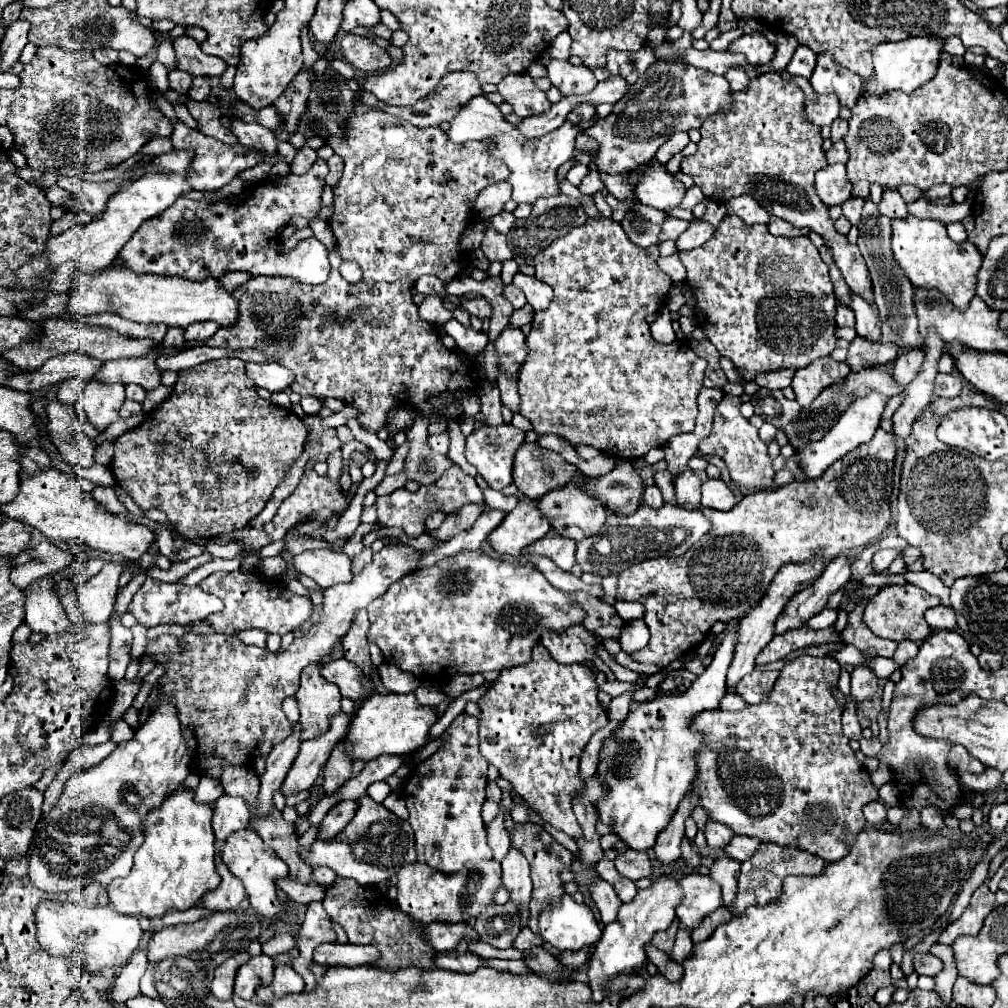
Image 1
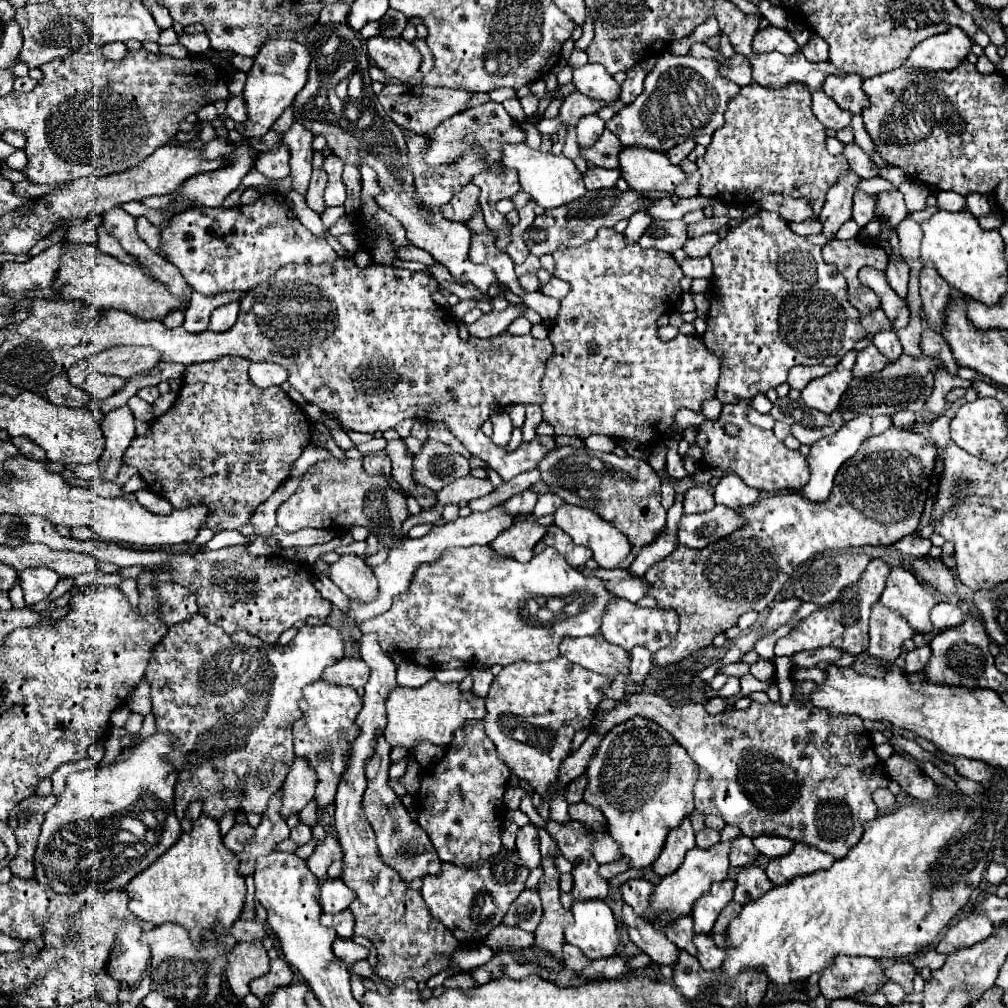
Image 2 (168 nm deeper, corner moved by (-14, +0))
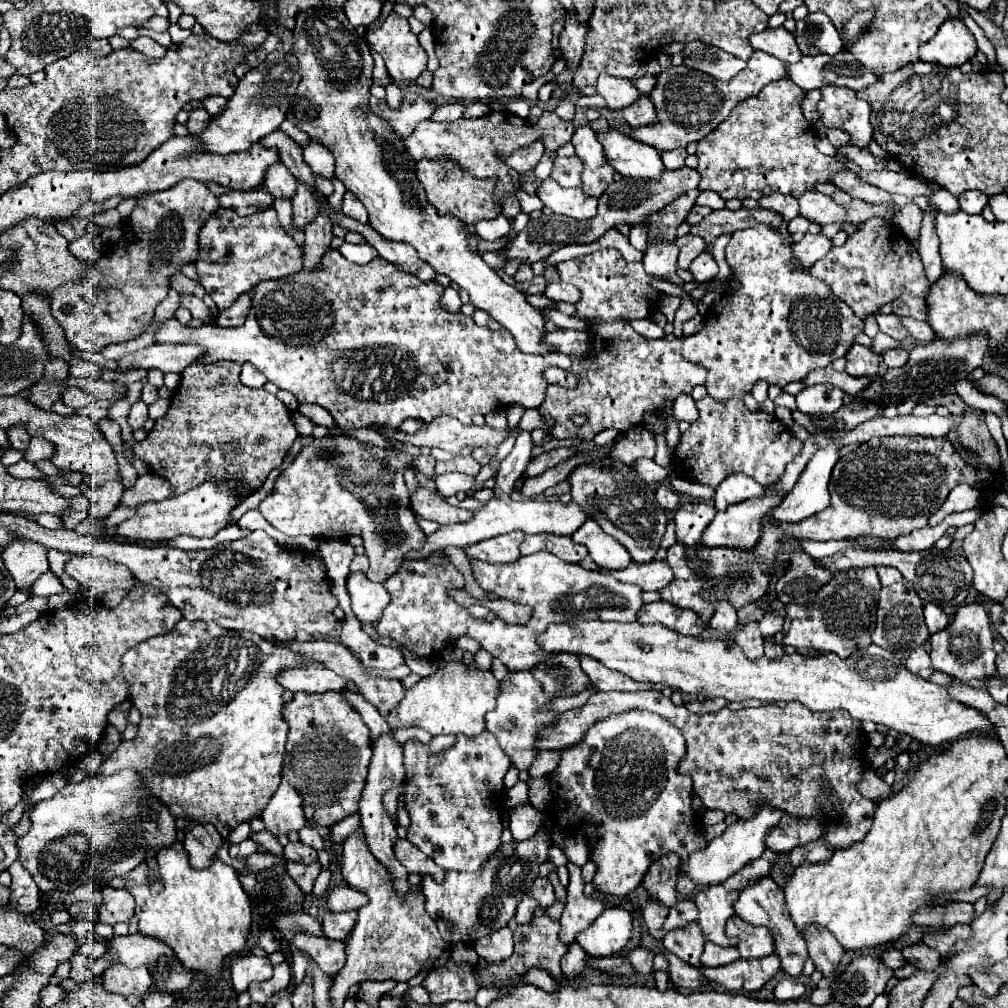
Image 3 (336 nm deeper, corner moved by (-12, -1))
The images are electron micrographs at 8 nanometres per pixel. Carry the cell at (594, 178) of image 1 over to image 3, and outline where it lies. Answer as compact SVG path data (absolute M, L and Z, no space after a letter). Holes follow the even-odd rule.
M572 155L572 157L556 157L550 177L556 183L560 183L562 187L580 187L582 167L584 165L576 155Z

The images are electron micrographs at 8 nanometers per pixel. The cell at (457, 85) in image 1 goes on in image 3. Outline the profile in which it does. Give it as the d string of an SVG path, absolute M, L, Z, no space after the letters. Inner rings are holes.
M408 91L404 93L404 103L400 109L390 109L386 99L376 99L376 97L370 97L370 109L374 115L378 115L380 119L384 119L388 123L388 127L400 137L400 139L406 139L406 135L410 135L416 127L416 123L424 121L424 119L430 119L430 115L434 113L436 105L426 101L422 95L414 93L414 91Z

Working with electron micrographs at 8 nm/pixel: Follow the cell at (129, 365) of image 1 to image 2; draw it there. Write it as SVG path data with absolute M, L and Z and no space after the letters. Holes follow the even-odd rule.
M90 372L86 380L86 390L92 394L94 400L104 400L116 394L126 386L126 378L116 378L116 376L104 376L100 372Z

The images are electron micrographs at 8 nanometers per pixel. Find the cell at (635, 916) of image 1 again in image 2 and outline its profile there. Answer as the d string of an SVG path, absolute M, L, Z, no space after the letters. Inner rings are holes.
M720 842L708 850L700 850L700 848L690 850L686 854L684 864L676 872L664 876L660 880L660 884L654 888L654 892L650 896L650 910L644 914L646 922L656 926L656 930L664 932L676 918L690 916L694 902L710 890L712 882L726 878L726 872L730 866L728 864L728 852L730 852L730 842Z

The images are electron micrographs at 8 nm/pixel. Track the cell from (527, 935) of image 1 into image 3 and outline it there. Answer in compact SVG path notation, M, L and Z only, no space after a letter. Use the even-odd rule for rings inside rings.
M508 927L494 931L488 937L478 939L478 943L474 943L474 949L480 957L488 959L488 961L498 961L502 957L508 957L512 953L512 931Z

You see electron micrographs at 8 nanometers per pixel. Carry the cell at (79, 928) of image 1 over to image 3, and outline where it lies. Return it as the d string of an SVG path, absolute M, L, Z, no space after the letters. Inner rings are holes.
M112 965L110 969L106 969L102 975L102 981L106 991L118 993L124 997L144 995L152 985L152 977L146 967L126 969L124 965Z

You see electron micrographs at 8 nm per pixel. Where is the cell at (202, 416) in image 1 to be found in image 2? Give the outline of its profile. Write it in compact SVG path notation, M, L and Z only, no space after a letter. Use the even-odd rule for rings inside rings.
M218 358L218 362L200 362L196 366L188 366L186 374L184 374L184 380L182 380L182 388L178 392L178 398L176 398L174 406L164 416L156 418L144 436L136 436L134 442L128 446L128 450L124 452L124 464L130 464L130 466L138 468L138 474L146 482L146 486L152 492L156 492L158 496L162 496L164 500L168 500L174 508L188 508L188 506L206 504L208 506L208 518L204 520L204 528L210 528L214 534L218 534L222 530L238 530L240 532L244 526L248 526L254 510L262 502L266 502L288 480L296 458L302 454L302 450L312 440L312 430L310 430L310 420L308 420L306 410L300 408L298 404L294 404L280 386L256 388L252 384L252 380L248 378L248 366L250 364L252 362L248 362L244 358Z

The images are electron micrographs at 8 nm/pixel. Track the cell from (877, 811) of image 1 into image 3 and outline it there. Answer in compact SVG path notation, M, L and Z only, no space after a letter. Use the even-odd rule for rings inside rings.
M872 767L866 769L866 775L864 775L862 783L858 783L858 791L860 791L860 795L864 795L870 801L884 799L884 797L888 797L892 793L890 787L882 781L882 777Z

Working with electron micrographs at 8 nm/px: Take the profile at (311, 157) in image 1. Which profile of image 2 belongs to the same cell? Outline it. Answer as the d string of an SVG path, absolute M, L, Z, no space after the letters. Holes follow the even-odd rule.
M314 168L312 180L310 180L310 186L308 186L308 194L306 194L306 202L316 214L322 214L326 210L326 204L324 204L324 198L322 198L326 182L328 182L326 172L322 168Z

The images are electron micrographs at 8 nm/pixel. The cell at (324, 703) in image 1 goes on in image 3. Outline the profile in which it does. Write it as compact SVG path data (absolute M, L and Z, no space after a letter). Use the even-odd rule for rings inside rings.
M336 691L322 695L294 693L292 701L282 707L282 715L290 727L282 777L298 791L306 819L312 825L332 827L344 817L354 815L372 755L370 729L362 717Z

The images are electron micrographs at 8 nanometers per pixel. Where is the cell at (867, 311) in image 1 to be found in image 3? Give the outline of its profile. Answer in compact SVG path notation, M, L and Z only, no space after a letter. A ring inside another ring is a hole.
M888 349L888 351L882 353L882 359L890 369L904 367L906 359L908 359L908 351L906 349Z

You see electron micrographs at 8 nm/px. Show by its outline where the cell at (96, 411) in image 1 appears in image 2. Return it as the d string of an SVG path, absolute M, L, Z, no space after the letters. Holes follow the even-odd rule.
M124 404L120 408L114 408L104 414L102 430L106 438L106 446L100 458L100 478L102 480L114 480L118 474L118 468L122 466L122 454L126 446L132 442L134 434L134 414Z

